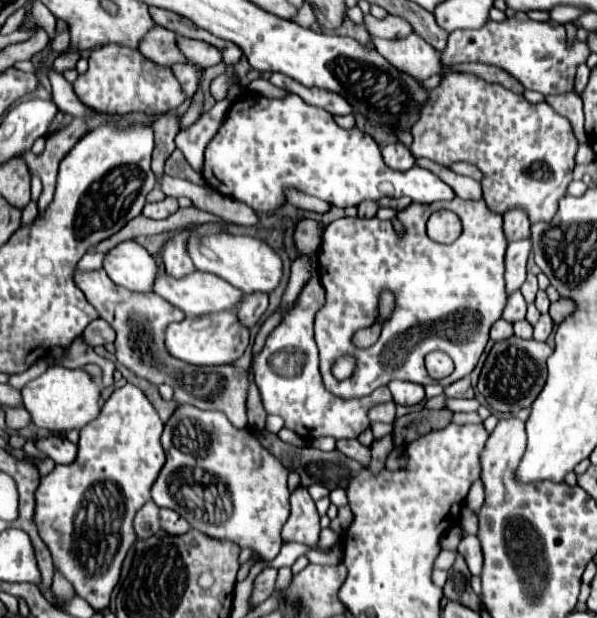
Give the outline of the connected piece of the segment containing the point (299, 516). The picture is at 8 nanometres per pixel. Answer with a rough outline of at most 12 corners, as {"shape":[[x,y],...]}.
{"shape":[[306,488],[290,496],[294,508],[282,528],[284,542],[318,548],[320,516]]}

